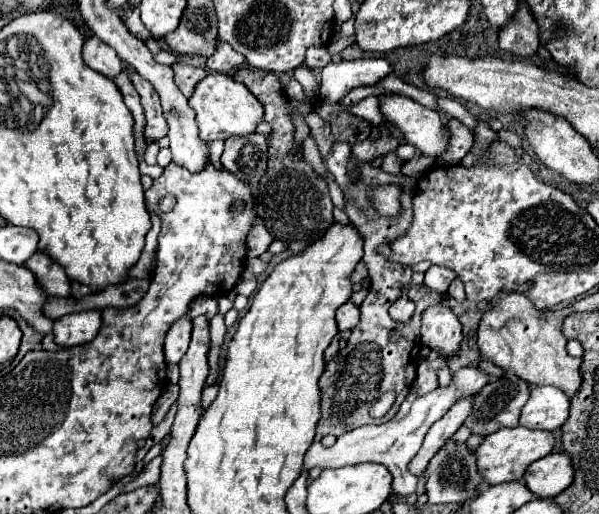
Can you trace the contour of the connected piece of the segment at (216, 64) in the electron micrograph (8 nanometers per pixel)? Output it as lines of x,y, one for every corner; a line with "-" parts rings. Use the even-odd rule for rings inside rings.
218,39
216,51
214,51
212,57
208,57
206,67
208,67
210,71
220,71
220,73
224,71
224,73
230,73
230,71
238,69
242,63
244,63
244,57
242,57
240,53
236,53
236,51
230,47
230,43

